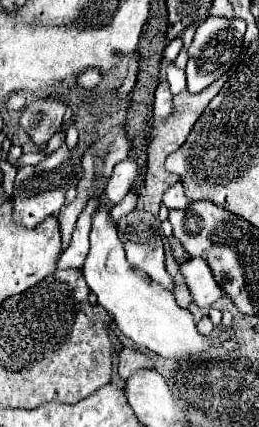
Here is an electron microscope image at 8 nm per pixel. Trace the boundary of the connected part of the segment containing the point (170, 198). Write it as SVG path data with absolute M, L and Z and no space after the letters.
M178 181L176 185L172 185L172 189L168 189L168 191L164 193L164 205L166 205L168 209L186 209L188 203L190 203L190 201L186 199L180 181Z

